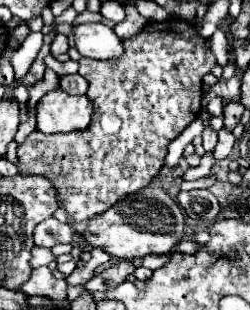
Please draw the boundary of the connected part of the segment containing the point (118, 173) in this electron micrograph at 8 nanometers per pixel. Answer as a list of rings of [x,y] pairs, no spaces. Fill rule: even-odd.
[[[168,19],[164,23],[146,23],[144,25],[144,31],[126,39],[124,41],[124,55],[118,57],[118,59],[110,59],[110,61],[94,61],[94,59],[86,59],[82,57],[80,59],[80,75],[90,83],[88,87],[88,99],[92,99],[94,103],[94,117],[92,117],[92,123],[88,129],[82,129],[82,131],[72,131],[72,133],[58,133],[58,135],[46,135],[46,133],[40,133],[40,131],[34,131],[26,137],[24,143],[20,143],[18,147],[18,173],[20,175],[42,175],[46,177],[58,191],[58,197],[60,197],[60,203],[62,207],[68,211],[68,215],[74,219],[74,221],[86,221],[86,219],[92,219],[94,215],[100,215],[102,211],[110,209],[122,195],[128,195],[130,191],[140,191],[142,187],[146,187],[146,183],[150,183],[154,177],[158,177],[160,169],[166,165],[166,153],[168,153],[168,143],[174,141],[196,117],[198,117],[198,111],[202,109],[202,77],[206,73],[210,73],[210,69],[216,65],[216,57],[212,51],[208,51],[210,47],[210,41],[200,37],[196,27],[194,25],[188,25],[186,21],[182,19]]]

